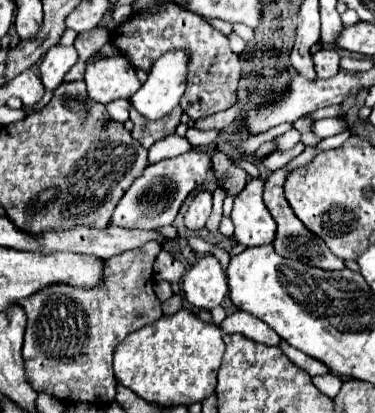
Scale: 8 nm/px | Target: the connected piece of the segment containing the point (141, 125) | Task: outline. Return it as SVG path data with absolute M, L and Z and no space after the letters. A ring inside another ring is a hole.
M130 106L130 120L134 122L132 136L144 148L150 148L154 142L176 132L176 128L180 124L180 116L182 116L182 108L176 106L176 110L172 110L172 114L168 114L168 118L162 118L160 122L148 122L146 118L140 118L140 114L136 114L134 106Z

